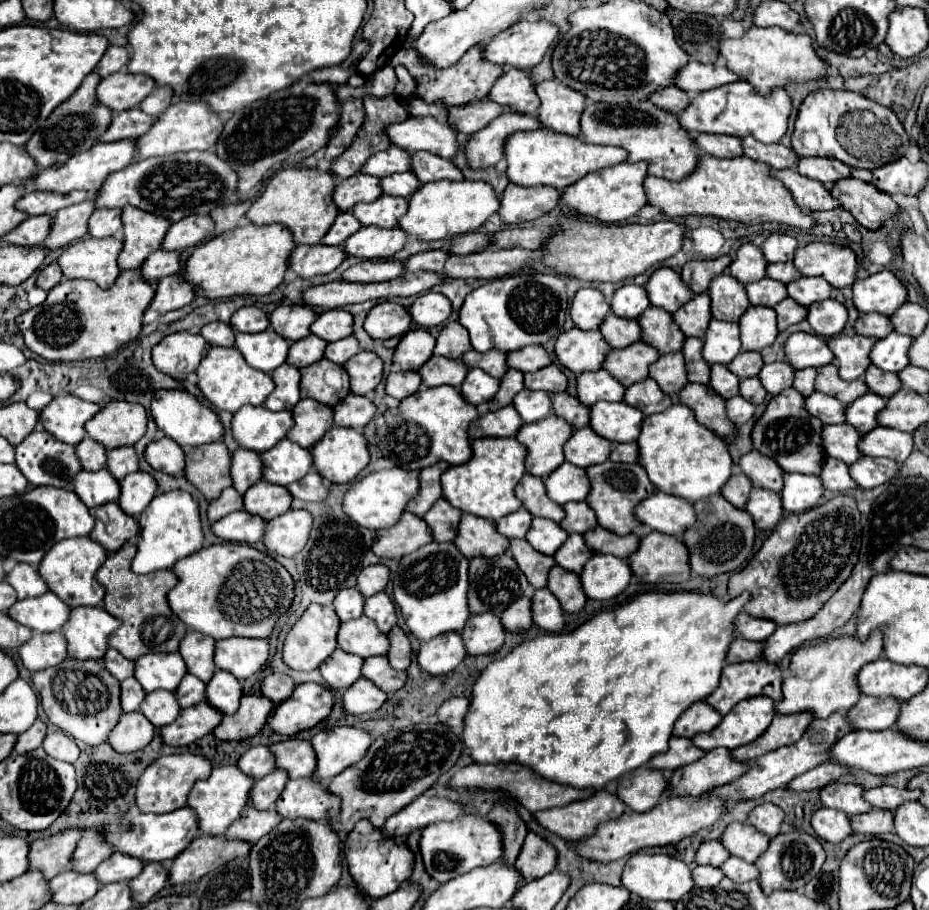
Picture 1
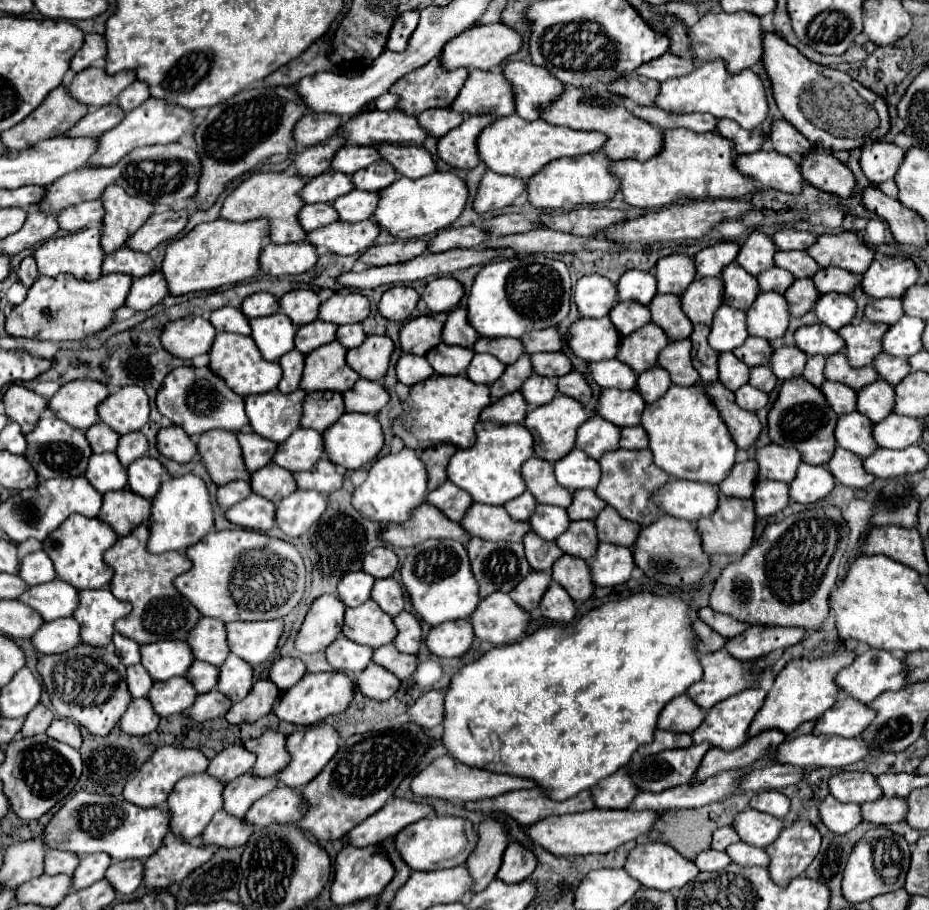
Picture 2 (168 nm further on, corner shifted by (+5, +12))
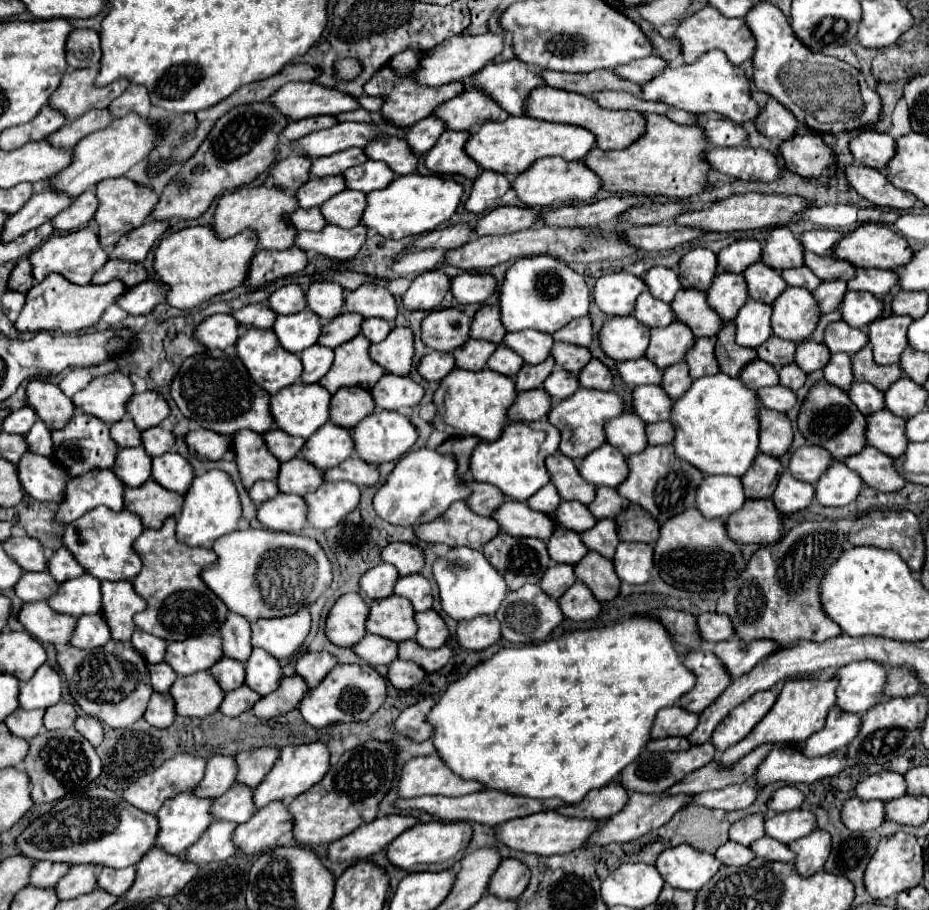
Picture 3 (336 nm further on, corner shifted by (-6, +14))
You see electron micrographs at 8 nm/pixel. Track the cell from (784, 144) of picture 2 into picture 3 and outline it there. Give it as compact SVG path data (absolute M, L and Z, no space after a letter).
M770 99L768 105L760 111L756 125L762 135L778 141L788 141L798 133L798 119L792 117L792 113L774 99Z

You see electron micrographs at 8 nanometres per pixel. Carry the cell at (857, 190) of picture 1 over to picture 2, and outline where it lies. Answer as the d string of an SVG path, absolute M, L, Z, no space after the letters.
M813 149L801 157L801 175L805 175L809 185L839 197L849 197L855 187L855 177L847 165L821 149Z

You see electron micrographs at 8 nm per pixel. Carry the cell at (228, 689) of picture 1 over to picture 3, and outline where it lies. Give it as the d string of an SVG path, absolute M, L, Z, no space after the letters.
M252 649L250 659L244 663L246 667L246 679L244 685L248 685L252 691L260 693L262 697L272 693L282 677L282 669L274 657L264 653L262 649Z

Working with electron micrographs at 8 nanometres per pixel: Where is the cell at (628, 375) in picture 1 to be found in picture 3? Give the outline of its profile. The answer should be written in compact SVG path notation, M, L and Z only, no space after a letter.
M672 321L668 327L652 329L650 335L650 347L646 351L646 359L650 359L656 367L666 369L668 365L674 365L684 359L686 349L692 347L694 335L684 323Z

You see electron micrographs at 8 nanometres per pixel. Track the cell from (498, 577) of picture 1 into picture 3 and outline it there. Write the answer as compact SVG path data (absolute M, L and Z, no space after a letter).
M498 533L482 547L482 553L504 577L510 591L524 587L528 581L538 583L550 565L546 543L532 537L510 537Z

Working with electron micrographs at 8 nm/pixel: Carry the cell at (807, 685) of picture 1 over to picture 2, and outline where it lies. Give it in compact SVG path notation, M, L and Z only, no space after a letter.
M839 651L839 653L811 659L811 661L807 661L807 659L789 661L789 665L775 677L773 689L767 693L765 705L761 707L761 711L757 713L757 717L753 719L753 723L749 727L749 737L755 737L769 729L777 729L777 731L789 735L801 723L819 719L837 701L837 695L839 695L839 689L835 687L837 671L841 671L843 667L853 663L853 659L855 659L853 653Z

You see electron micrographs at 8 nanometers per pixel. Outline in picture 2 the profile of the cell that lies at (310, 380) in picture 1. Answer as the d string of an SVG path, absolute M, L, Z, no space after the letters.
M333 341L311 351L305 359L305 371L301 379L303 391L347 391L361 379L345 361L347 349Z

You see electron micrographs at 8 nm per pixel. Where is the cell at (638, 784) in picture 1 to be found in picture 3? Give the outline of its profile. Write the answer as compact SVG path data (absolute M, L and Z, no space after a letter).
M612 781L600 789L592 789L580 803L564 807L562 815L574 817L592 817L592 819L610 819L628 803L628 791L620 781Z

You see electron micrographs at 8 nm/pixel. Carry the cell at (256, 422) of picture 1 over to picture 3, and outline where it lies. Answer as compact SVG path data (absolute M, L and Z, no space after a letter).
M294 383L270 397L270 415L284 433L308 439L328 421L328 403L330 393L322 385Z

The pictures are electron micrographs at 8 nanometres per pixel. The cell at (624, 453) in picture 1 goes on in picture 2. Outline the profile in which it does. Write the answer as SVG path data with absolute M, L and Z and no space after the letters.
M641 425L621 429L621 447L623 449L645 449L649 445L649 437Z

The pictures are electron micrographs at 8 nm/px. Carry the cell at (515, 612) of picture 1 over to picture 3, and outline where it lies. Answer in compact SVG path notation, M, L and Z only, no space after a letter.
M554 563L554 565L548 567L548 571L544 573L544 577L538 585L546 595L550 595L552 599L558 599L574 581L576 581L576 577L574 577L572 565Z

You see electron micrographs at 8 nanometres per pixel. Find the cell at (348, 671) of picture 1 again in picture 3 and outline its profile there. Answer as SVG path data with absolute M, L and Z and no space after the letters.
M370 633L364 635L362 641L352 647L352 651L362 659L362 663L372 667L388 665L396 659L396 643Z

